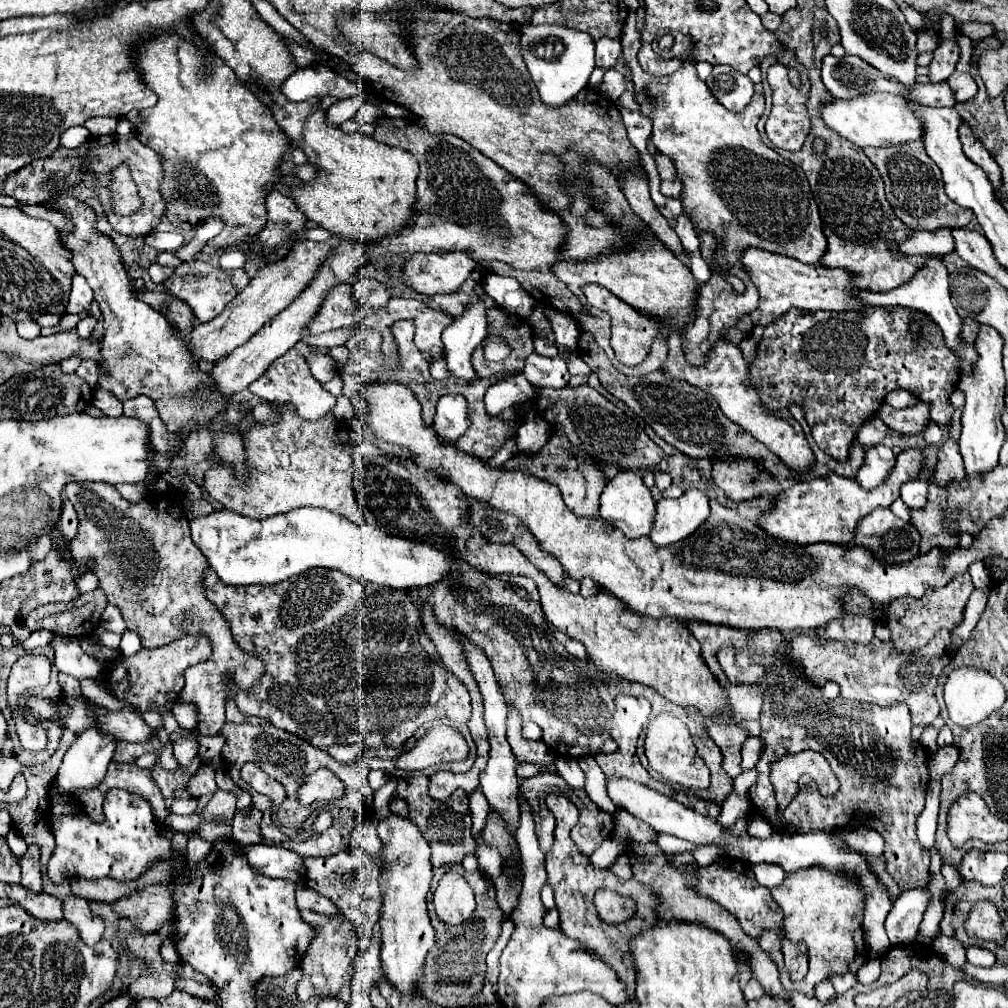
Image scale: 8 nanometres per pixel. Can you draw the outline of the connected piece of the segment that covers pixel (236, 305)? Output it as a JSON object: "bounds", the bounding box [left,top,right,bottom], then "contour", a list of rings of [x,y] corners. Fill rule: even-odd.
{"bounds":[188,240,330,366],"contour":[[[304,240],[296,246],[296,250],[292,250],[290,258],[284,258],[284,262],[266,264],[250,280],[250,284],[226,306],[226,310],[218,318],[214,318],[212,322],[194,326],[194,330],[190,332],[190,340],[188,340],[188,352],[192,354],[192,360],[198,366],[202,362],[212,364],[228,356],[234,348],[248,342],[266,322],[270,322],[270,318],[280,314],[280,310],[284,310],[302,292],[302,288],[314,278],[316,268],[326,258],[328,250],[330,250],[328,242]]]}

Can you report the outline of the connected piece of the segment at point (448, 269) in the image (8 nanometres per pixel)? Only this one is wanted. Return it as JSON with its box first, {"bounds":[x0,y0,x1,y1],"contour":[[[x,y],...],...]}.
{"bounds":[404,252,484,294],"contour":[[[418,252],[404,266],[404,282],[422,294],[456,292],[466,278],[482,280],[484,268],[460,252]]]}

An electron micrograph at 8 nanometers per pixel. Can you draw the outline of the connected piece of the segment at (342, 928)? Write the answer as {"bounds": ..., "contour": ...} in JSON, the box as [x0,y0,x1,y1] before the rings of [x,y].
{"bounds":[298,910,358,1004],"contour":[[[300,910],[300,914],[306,922],[320,928],[320,936],[324,944],[312,944],[300,962],[302,978],[298,982],[298,998],[306,1002],[314,996],[332,996],[348,1004],[352,978],[346,978],[346,976],[352,976],[354,958],[358,956],[358,938],[354,934],[352,922],[348,922],[348,918],[344,916],[326,916],[326,914],[318,914],[312,910]]]}

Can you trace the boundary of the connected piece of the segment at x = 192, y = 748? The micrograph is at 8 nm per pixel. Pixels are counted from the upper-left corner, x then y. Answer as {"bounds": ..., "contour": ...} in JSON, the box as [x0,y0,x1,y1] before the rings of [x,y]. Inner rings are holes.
{"bounds":[174,738,198,766],"contour":[[[178,738],[174,742],[174,758],[178,760],[180,766],[188,766],[194,758],[196,758],[196,750],[198,750],[198,744],[194,738]]]}

